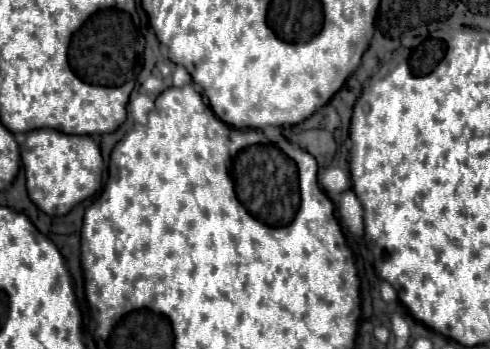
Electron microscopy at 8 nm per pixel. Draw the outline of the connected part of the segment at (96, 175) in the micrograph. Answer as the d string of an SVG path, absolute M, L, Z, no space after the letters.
M55 129L27 133L21 145L21 161L27 177L29 199L47 215L67 215L77 203L91 197L101 187L103 159L99 145L89 135L65 135Z

